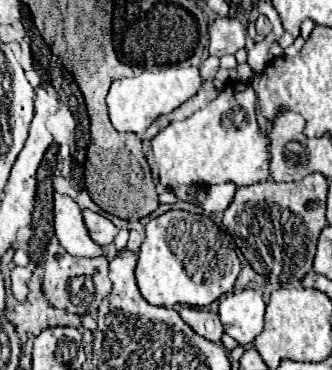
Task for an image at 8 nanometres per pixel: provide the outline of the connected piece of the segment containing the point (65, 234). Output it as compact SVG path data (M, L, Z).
M55 194L55 236L71 256L81 258L105 256L105 248L91 240L77 202L61 194Z

